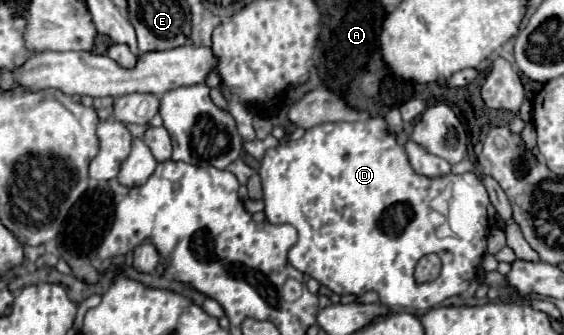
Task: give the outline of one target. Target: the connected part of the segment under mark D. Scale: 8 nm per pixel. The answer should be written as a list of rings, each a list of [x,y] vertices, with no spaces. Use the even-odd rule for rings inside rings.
[[[367,118],[361,122],[329,122],[313,126],[299,140],[283,142],[269,148],[261,160],[259,168],[263,184],[265,216],[271,224],[291,224],[299,238],[289,250],[289,262],[303,274],[319,280],[323,286],[339,296],[363,294],[375,290],[379,300],[387,308],[411,308],[413,312],[425,312],[445,298],[457,296],[467,290],[469,282],[475,278],[479,260],[487,249],[489,224],[487,200],[473,200],[475,220],[465,226],[465,236],[441,238],[437,230],[447,222],[447,216],[431,208],[431,202],[449,186],[455,178],[453,174],[441,178],[425,178],[413,172],[405,148],[397,144],[395,136],[389,132],[383,118]],[[425,254],[439,254],[443,270],[433,282],[417,282],[413,272],[417,262]]]

